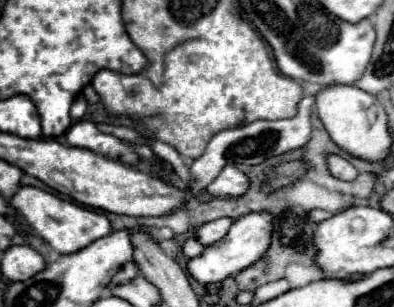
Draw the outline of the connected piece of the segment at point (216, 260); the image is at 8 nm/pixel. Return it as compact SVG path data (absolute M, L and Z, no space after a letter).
M258 212L258 214L246 214L238 220L234 220L232 228L228 230L228 234L218 240L216 244L206 246L204 254L190 258L186 262L186 268L190 272L190 276L200 282L200 284L210 284L210 282L222 282L224 278L234 276L236 272L248 268L250 264L254 264L266 250L272 238L272 230L274 230L274 218L268 212Z

